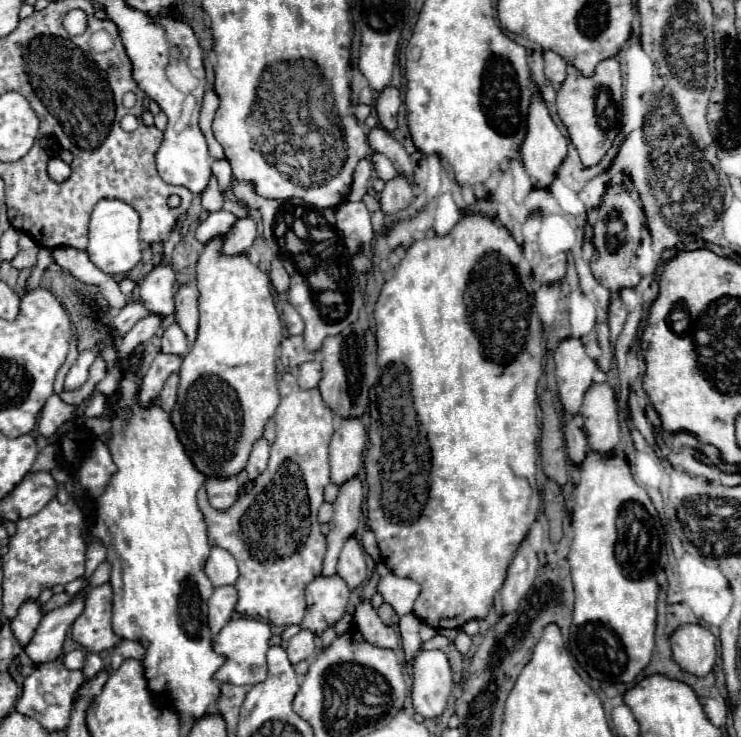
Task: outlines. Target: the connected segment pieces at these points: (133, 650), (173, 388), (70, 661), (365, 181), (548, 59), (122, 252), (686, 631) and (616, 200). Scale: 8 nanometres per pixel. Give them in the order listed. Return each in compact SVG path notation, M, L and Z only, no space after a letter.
M122 639L114 651L112 651L112 661L110 661L110 667L112 669L118 669L122 665L122 661L126 659L142 659L144 657L144 647L138 643L138 641L128 641L128 639Z
M172 373L168 377L168 381L164 383L164 389L162 389L162 395L160 395L160 407L170 413L174 403L176 403L176 391L178 391L178 373Z
M70 651L70 653L66 653L64 657L62 657L62 661L64 661L64 665L68 667L68 669L82 669L82 665L84 665L84 651Z
M362 159L358 163L358 167L356 167L348 199L350 201L362 201L364 195L366 195L366 187L370 185L370 179L372 179L372 161L370 159Z
M554 51L544 53L544 73L546 79L554 85L554 89L558 89L566 79L566 67L566 61L560 55L554 55Z
M102 199L96 203L90 219L90 241L86 253L90 261L108 275L126 275L132 271L142 257L142 241L138 237L140 217L138 213L124 201L118 199Z
M682 625L670 637L674 661L680 669L706 677L716 663L716 637L702 625Z
M626 185L608 187L604 201L600 205L600 215L594 225L594 247L596 255L592 261L592 275L610 293L618 293L626 287L636 287L640 275L636 271L636 249L640 245L640 233L646 223L638 193Z

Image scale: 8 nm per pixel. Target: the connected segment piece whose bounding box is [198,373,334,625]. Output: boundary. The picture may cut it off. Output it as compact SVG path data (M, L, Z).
M284 373L280 383L280 405L274 415L276 423L276 441L268 461L268 469L256 479L240 489L236 503L228 511L214 511L208 498L203 496L205 487L198 491L198 506L206 527L208 543L222 547L232 553L238 563L240 577L236 581L238 605L236 611L244 617L262 617L274 625L300 625L306 613L304 589L318 575L322 567L322 555L326 551L326 539L320 533L318 507L324 501L324 487L330 483L330 465L328 465L328 443L334 433L334 413L322 403L320 391L310 389L302 391L292 373Z

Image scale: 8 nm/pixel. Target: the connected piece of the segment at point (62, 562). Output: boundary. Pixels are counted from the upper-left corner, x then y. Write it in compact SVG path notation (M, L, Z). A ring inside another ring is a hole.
M74 483L74 491L66 503L52 499L42 511L16 523L16 535L8 543L8 553L2 555L2 613L8 619L14 619L20 605L28 599L36 601L44 587L66 585L84 575L86 541L82 537L82 531L86 529L86 507L80 493L80 483Z

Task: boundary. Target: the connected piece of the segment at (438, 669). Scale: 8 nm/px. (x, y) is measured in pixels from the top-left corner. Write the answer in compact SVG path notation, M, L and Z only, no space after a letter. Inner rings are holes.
M422 649L414 659L414 711L424 719L440 717L452 693L452 671L444 651Z

